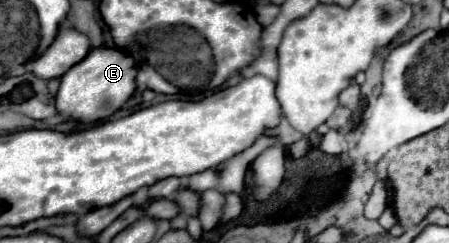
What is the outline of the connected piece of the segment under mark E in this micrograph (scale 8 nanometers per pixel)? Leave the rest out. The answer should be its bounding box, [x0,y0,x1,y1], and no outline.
[55,49,137,123]

